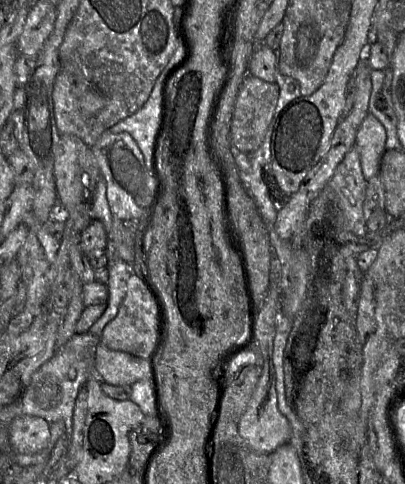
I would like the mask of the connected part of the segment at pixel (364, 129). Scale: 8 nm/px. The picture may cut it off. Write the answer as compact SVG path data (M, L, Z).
M371 113L363 120L355 138L361 170L366 180L380 173L381 159L386 151L387 133L383 124Z

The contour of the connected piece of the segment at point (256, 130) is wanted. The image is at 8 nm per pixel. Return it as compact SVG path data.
M250 74L243 78L230 127L230 141L234 149L251 154L259 148L272 121L278 97L279 88L275 82L266 82Z

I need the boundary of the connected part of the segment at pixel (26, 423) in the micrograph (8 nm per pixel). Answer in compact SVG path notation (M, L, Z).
M27 415L14 418L9 425L9 440L14 451L11 456L19 466L39 464L50 456L51 452L46 449L50 440L50 424L41 417Z

